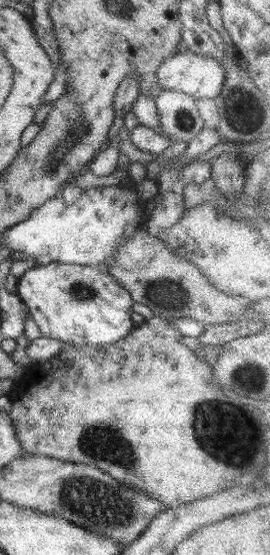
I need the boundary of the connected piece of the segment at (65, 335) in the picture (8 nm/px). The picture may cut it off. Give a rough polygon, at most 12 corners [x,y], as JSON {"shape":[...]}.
{"shape":[[36,264],[16,288],[42,337],[116,345],[130,293],[99,266]]}

